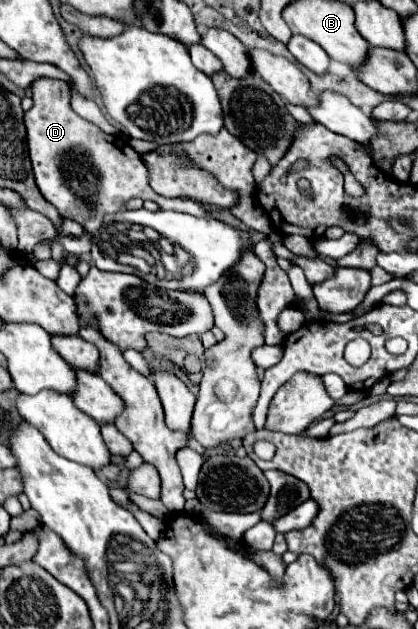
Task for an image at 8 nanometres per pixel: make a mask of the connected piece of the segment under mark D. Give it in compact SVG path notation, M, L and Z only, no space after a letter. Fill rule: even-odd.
M35 79L31 83L33 107L25 113L27 147L33 173L43 197L57 207L65 219L73 219L91 235L99 231L105 215L123 211L133 197L155 201L161 209L205 217L207 211L193 199L167 199L157 195L149 185L149 171L141 155L123 139L107 135L97 125L79 117L71 105L71 89L59 79Z

